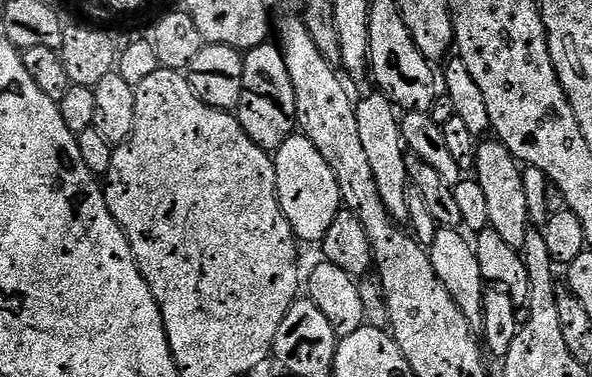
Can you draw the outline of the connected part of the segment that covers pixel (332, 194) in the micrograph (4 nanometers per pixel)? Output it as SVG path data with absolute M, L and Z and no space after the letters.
M295 132L283 140L273 159L278 203L288 224L294 230L295 239L303 243L304 241L321 243L323 235L328 230L328 224L332 222L342 206L340 188L336 184L336 176L332 168L328 168L324 156L316 152L316 148L301 132Z

